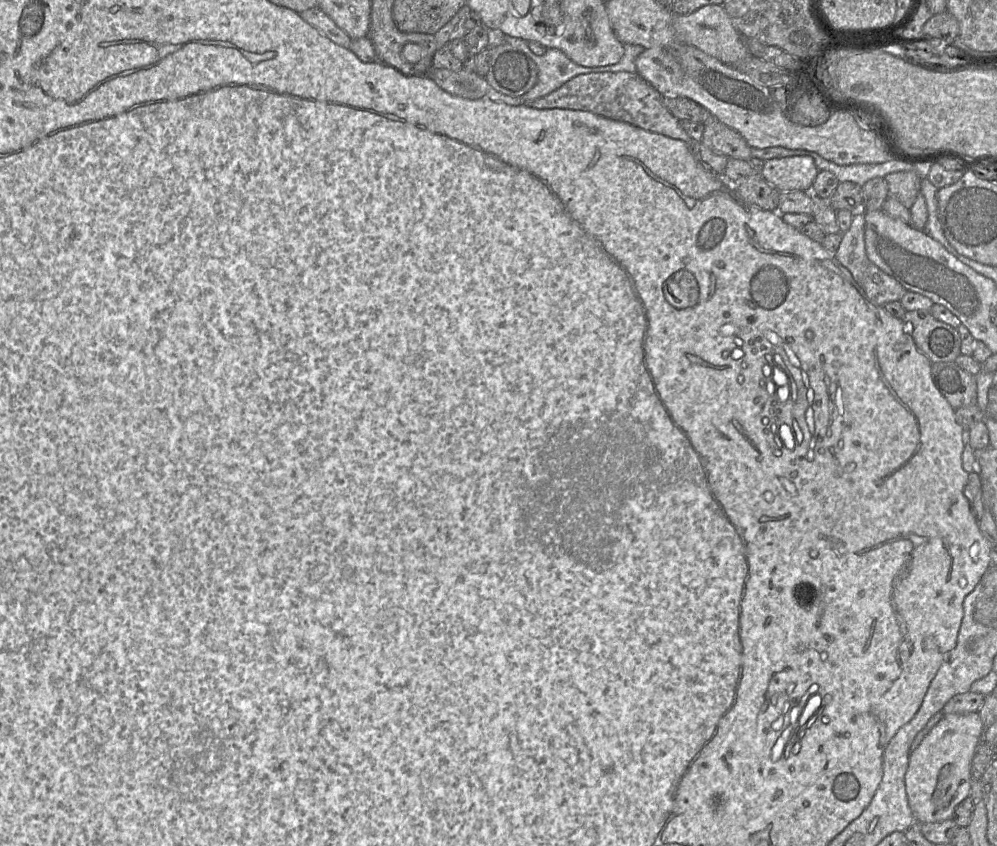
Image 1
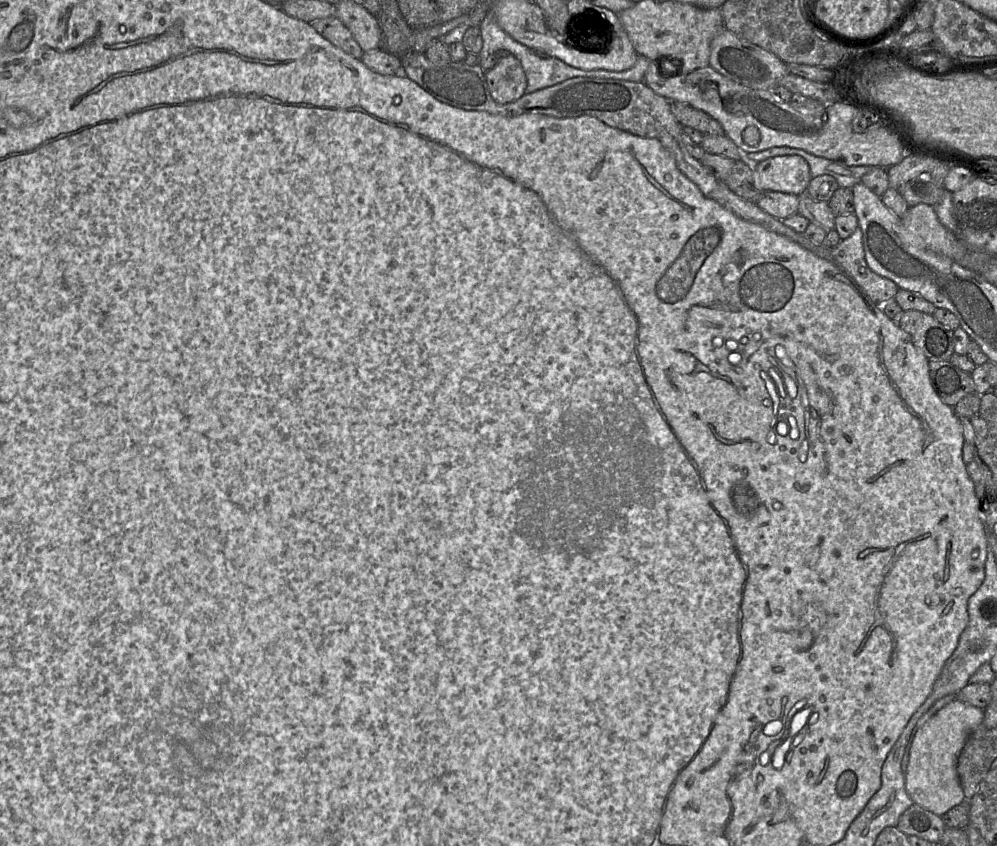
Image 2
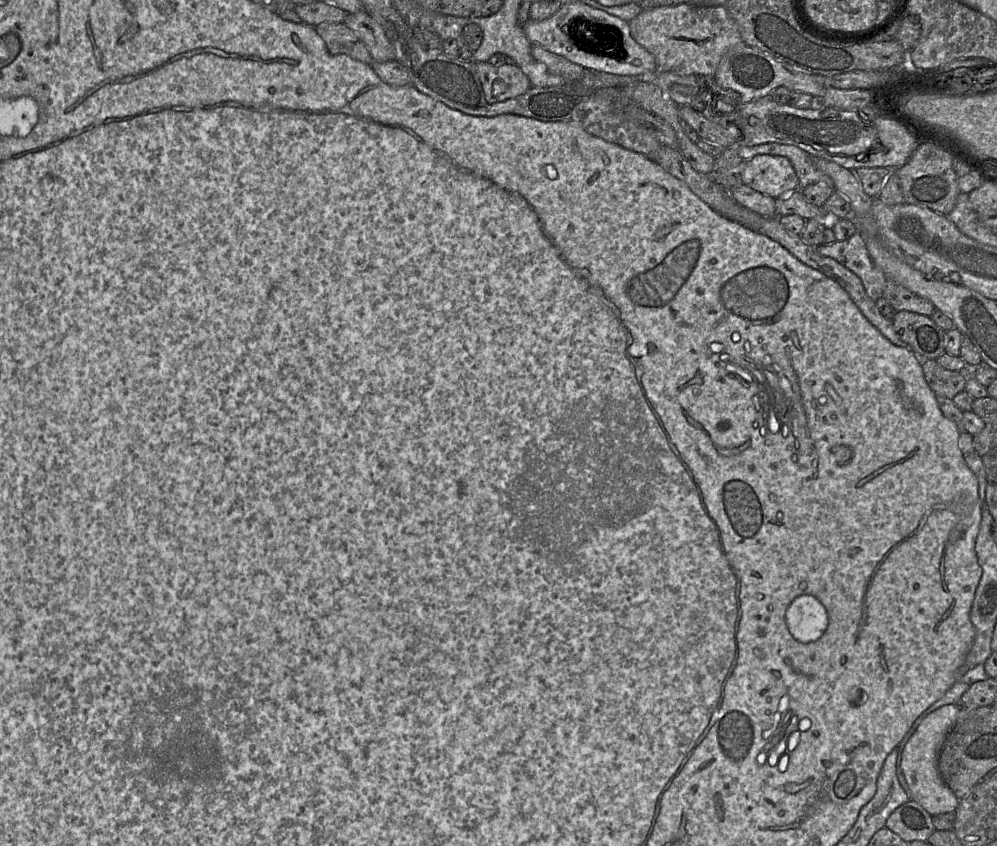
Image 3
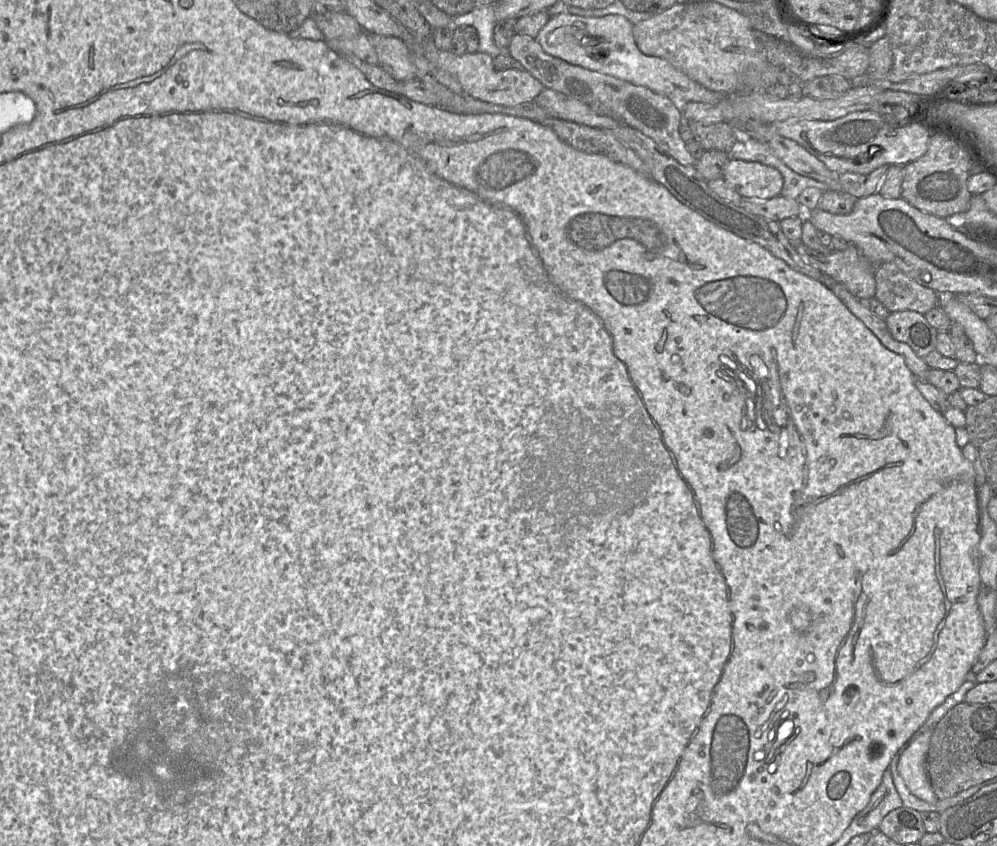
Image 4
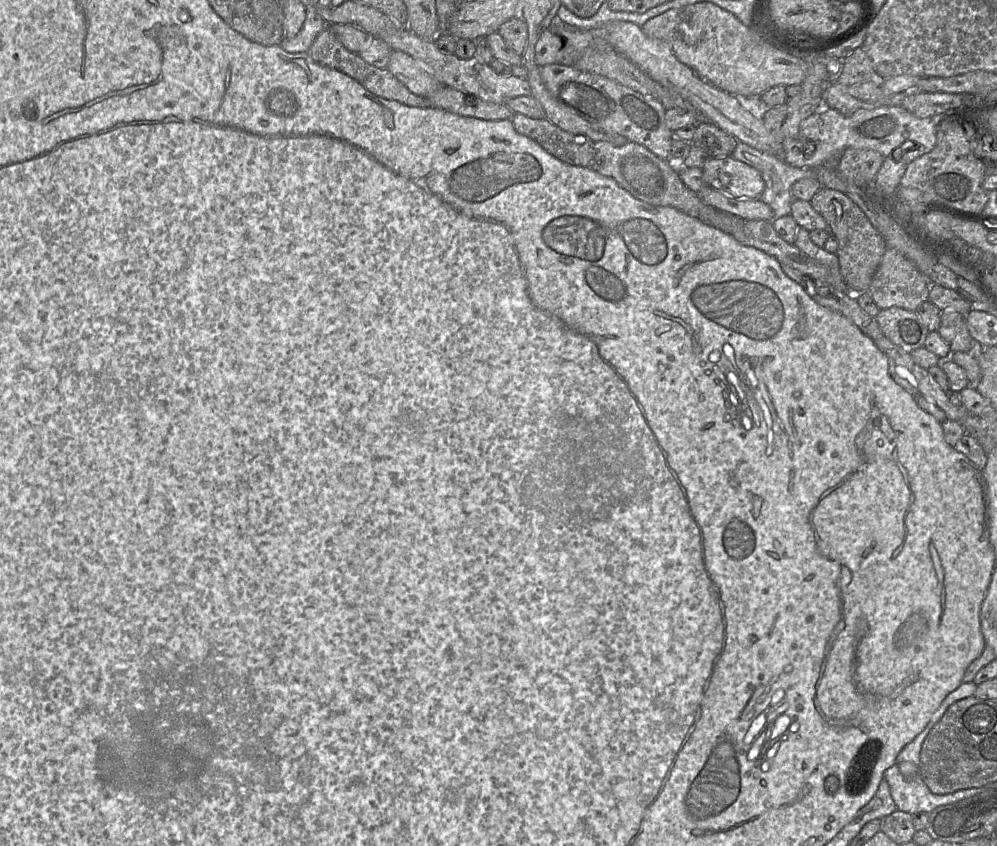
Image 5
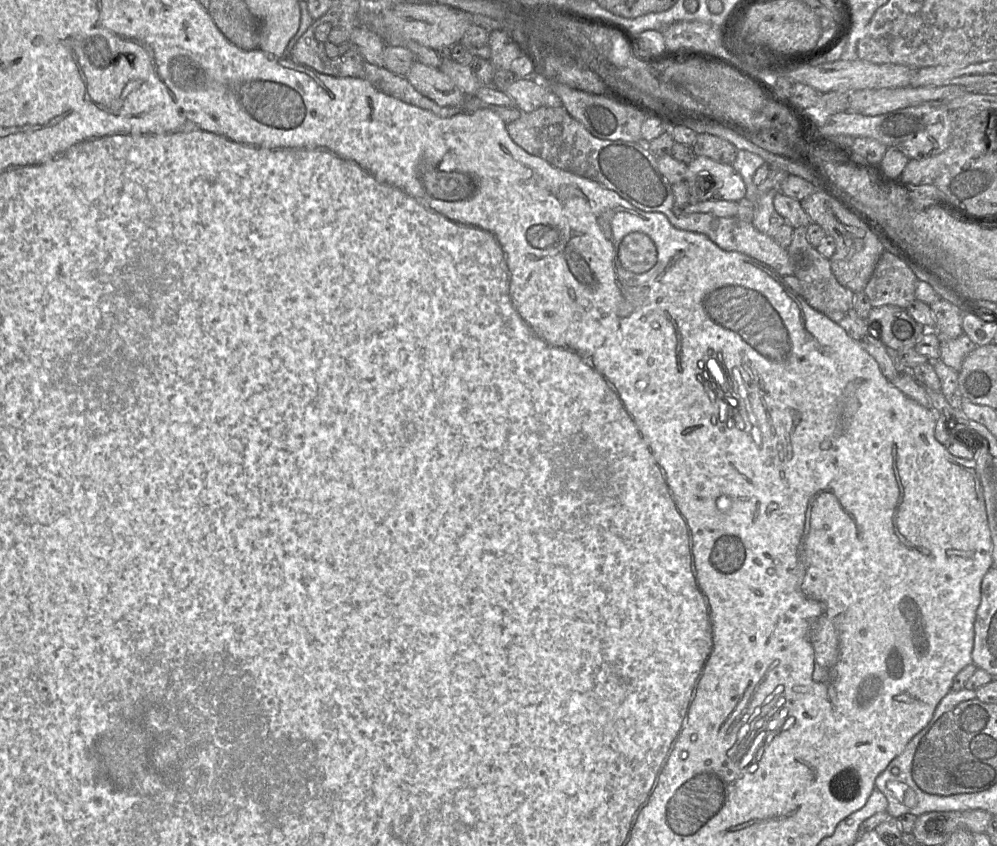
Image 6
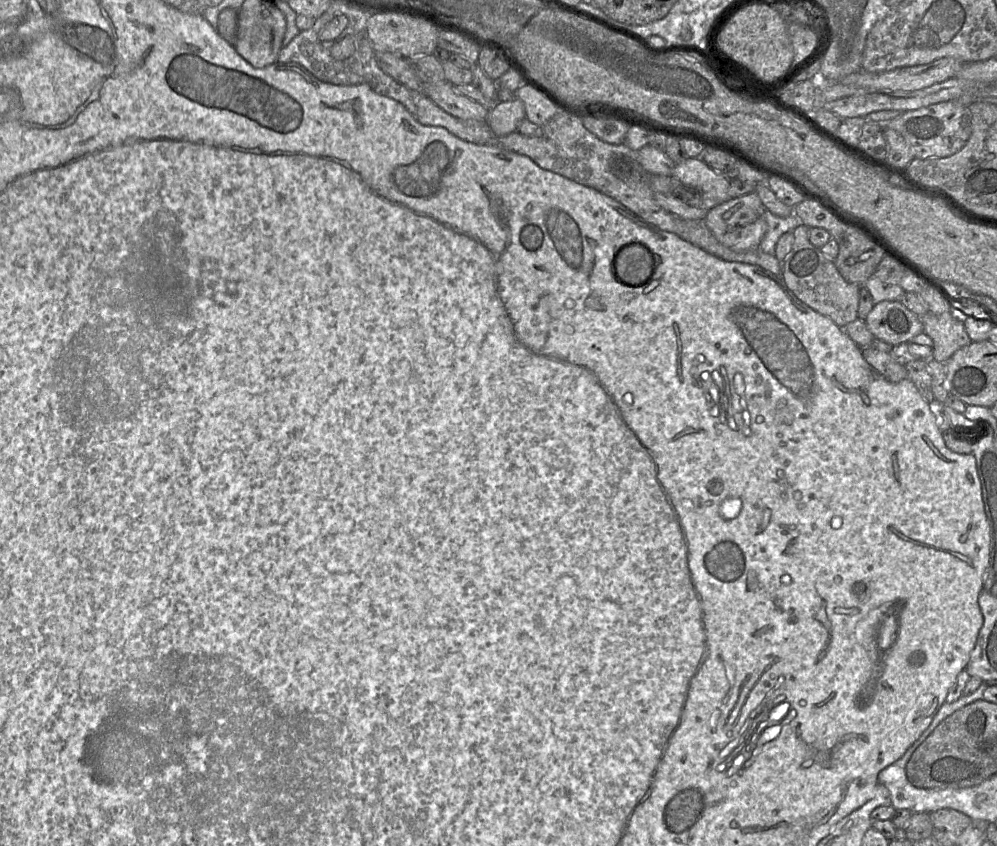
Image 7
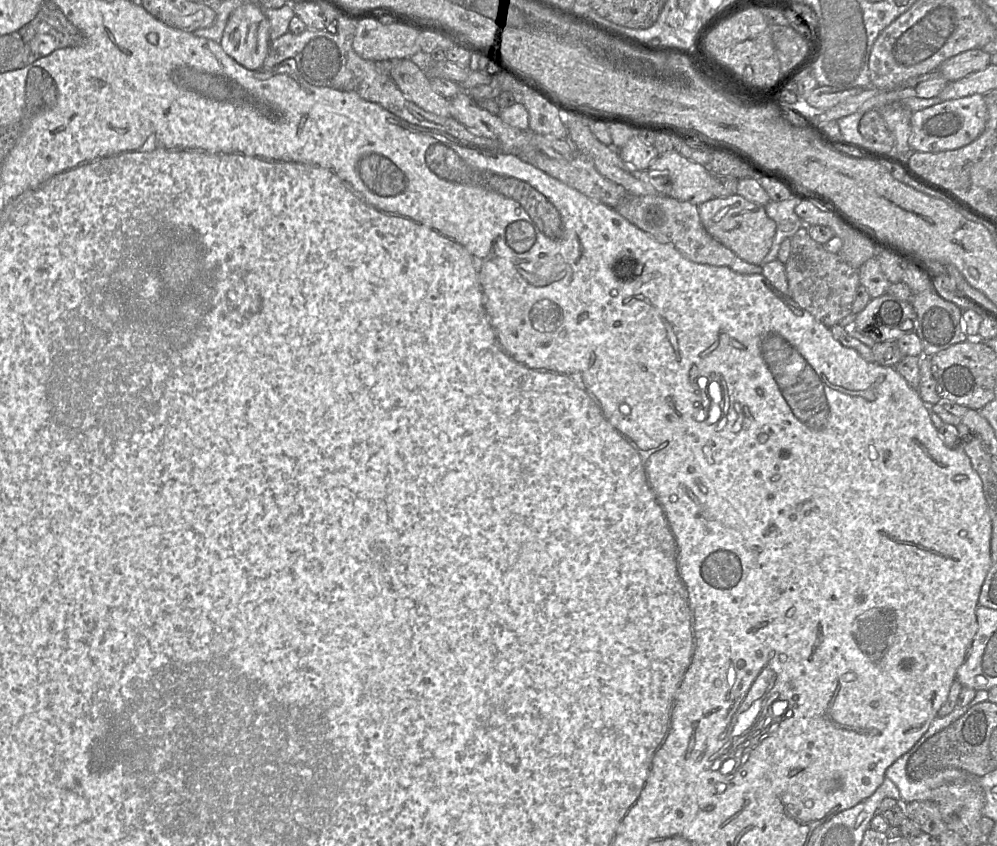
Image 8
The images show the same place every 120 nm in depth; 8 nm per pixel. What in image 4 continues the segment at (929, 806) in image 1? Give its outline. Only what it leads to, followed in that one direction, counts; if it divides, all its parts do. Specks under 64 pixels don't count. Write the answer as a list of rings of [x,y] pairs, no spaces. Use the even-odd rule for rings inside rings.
[[[927,730],[902,753],[897,769],[908,790],[916,797],[932,805],[939,801],[934,793],[926,772],[927,753],[930,746],[932,730]]]

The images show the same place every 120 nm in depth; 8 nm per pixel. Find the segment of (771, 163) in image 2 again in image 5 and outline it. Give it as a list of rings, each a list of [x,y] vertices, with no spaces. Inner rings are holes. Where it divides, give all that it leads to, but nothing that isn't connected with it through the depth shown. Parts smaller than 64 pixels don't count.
[[[728,157],[708,158],[709,164],[702,168],[703,181],[710,187],[719,190],[720,192],[731,193],[737,199],[759,200],[762,195],[765,182],[761,173],[754,167],[745,164],[744,162]]]

